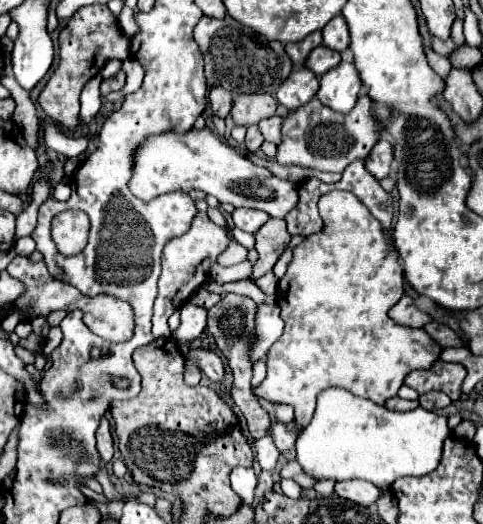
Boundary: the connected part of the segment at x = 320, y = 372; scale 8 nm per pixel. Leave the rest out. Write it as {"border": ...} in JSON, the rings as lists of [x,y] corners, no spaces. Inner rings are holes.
{"border":[[[331,191],[319,199],[319,213],[323,217],[323,231],[309,235],[301,245],[293,249],[293,261],[287,267],[285,277],[277,285],[277,305],[285,321],[283,335],[271,345],[267,355],[267,377],[261,383],[261,397],[269,401],[289,403],[295,409],[297,433],[291,433],[286,424],[271,423],[269,435],[273,435],[277,449],[283,453],[295,445],[299,431],[311,421],[317,395],[327,387],[343,387],[357,397],[371,399],[383,405],[395,397],[403,379],[413,369],[429,369],[441,355],[443,347],[433,341],[425,329],[407,329],[395,325],[387,311],[403,295],[403,269],[399,263],[393,237],[383,231],[381,223],[371,211],[347,191]]]}

